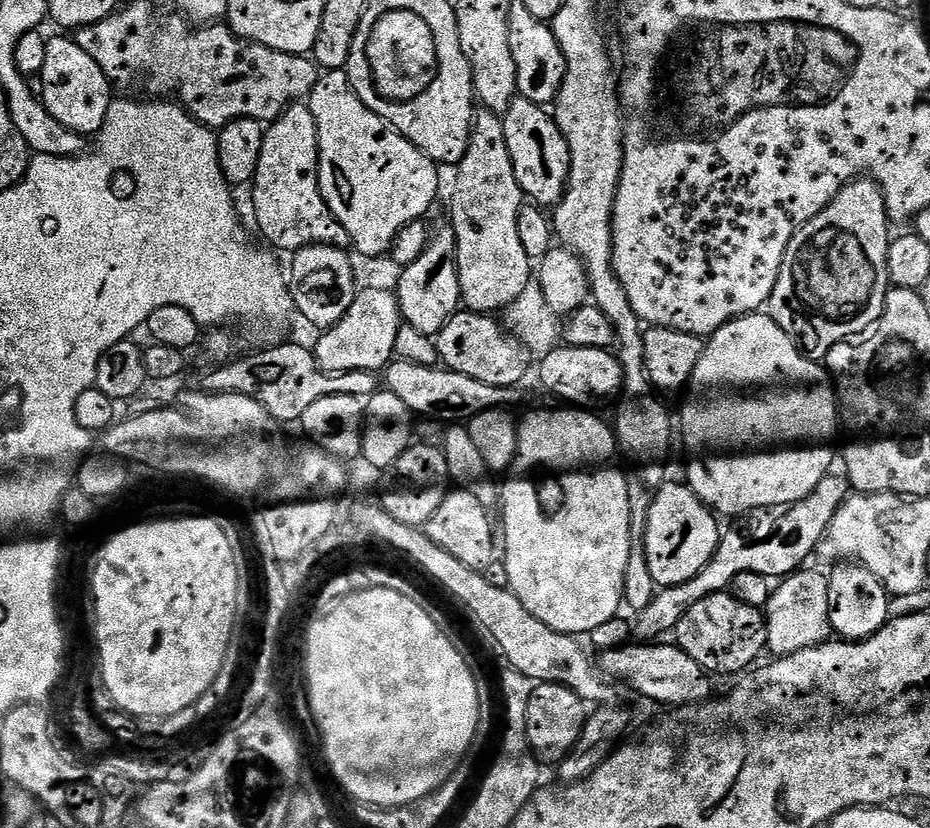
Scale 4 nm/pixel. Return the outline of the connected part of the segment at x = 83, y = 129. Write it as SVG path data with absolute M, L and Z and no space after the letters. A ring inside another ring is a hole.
M56 36L48 40L48 50L42 79L44 79L42 103L50 115L58 118L64 126L70 126L72 130L81 134L89 134L88 132L99 133L103 129L104 124L108 120L109 111L114 103L112 88L108 85L110 76L109 73L103 72L100 68L100 63L94 58L90 58L90 54L86 50L82 50L82 46L77 44L75 39L68 37L67 40L64 36Z

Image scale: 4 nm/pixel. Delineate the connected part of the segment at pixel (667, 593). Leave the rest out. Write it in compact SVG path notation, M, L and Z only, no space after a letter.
M829 474L808 497L791 505L787 511L760 510L749 515L745 519L748 521L741 528L723 533L721 542L712 555L712 561L694 579L678 585L677 588L660 588L657 591L657 596L645 606L644 613L640 616L641 630L649 632L652 635L649 637L652 638L663 637L660 636L663 632L671 633L692 607L702 605L703 599L714 592L725 591L731 580L739 578L740 572L753 572L756 576L776 576L775 578L792 575L809 563L808 555L819 546L824 535L829 535L832 519L849 495L850 485L847 479L843 475Z

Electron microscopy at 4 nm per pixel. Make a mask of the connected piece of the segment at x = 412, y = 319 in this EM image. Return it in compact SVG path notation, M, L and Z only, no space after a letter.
M436 242L429 243L414 263L407 265L400 276L400 285L394 288L400 298L400 315L409 328L418 330L424 336L439 336L455 312L461 311L460 275L456 269L455 251L443 248Z

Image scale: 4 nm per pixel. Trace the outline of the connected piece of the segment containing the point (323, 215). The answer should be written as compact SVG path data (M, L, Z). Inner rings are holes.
M304 110L300 120L295 120L291 114L285 114L279 120L273 120L267 125L262 142L262 154L258 158L258 170L251 188L256 224L260 227L261 234L269 240L265 241L273 249L299 250L305 247L306 242L336 242L339 241L339 236L342 236L340 225L337 224L335 216L329 213L328 203L320 193L320 143L316 119L313 118L311 111Z

